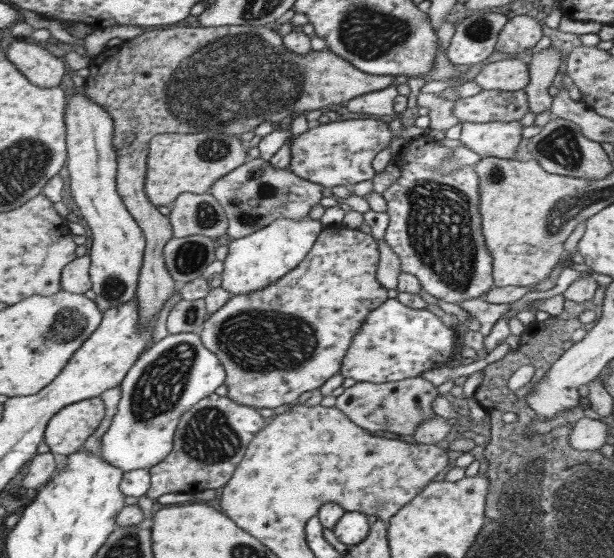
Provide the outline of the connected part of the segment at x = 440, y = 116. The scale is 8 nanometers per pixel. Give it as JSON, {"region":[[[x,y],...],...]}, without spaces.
{"region":[[[418,93],[416,96],[416,106],[425,106],[429,109],[427,115],[431,133],[436,130],[446,131],[459,122],[455,116],[452,116],[454,100],[436,97],[435,94],[436,93]]]}

